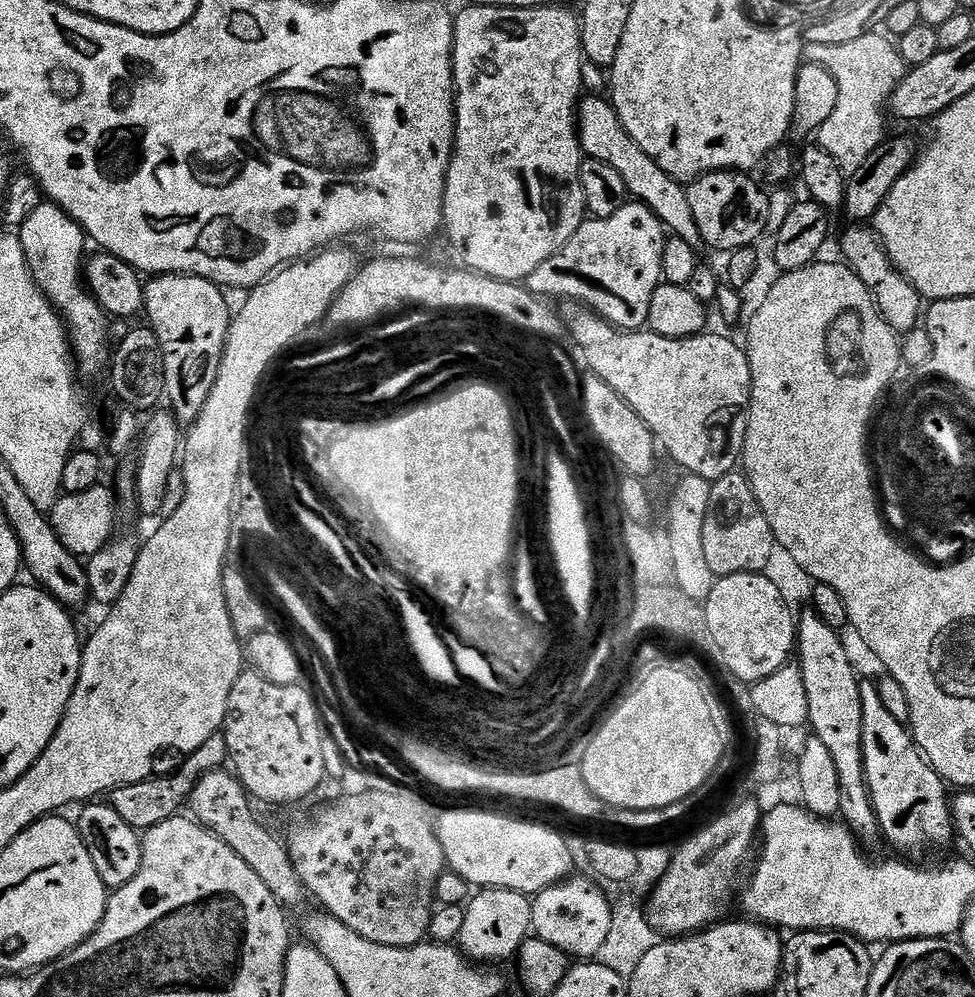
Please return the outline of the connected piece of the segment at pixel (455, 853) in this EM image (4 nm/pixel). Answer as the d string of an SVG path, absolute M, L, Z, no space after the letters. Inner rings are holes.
M452 808L441 814L440 821L437 819L434 827L447 867L461 876L465 884L477 889L505 888L523 892L525 896L532 898L544 888L573 875L573 845L568 845L554 829L547 828L544 824L535 824L532 820L515 820L512 816L499 816L496 812L471 812L468 808Z

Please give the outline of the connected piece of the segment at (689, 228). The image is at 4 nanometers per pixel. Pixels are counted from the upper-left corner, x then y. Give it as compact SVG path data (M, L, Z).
M588 94L578 105L576 130L580 138L580 151L587 159L606 162L606 166L614 166L618 174L622 174L622 182L626 182L629 197L635 198L644 207L651 210L664 223L665 229L675 239L684 240L691 248L700 250L705 247L702 234L698 234L698 222L694 222L694 210L690 210L690 202L685 185L676 180L622 126L618 114L614 110L611 99L599 100L599 95Z

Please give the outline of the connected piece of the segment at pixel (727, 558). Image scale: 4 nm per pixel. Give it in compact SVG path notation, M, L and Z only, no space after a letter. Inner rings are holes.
M743 471L728 472L712 484L702 543L707 565L716 578L743 572L763 573L767 566L777 544L776 536L770 530L770 522L762 506L758 506L758 498L754 498L754 490Z

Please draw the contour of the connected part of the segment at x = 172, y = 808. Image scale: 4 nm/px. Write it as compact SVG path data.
M215 732L198 748L189 753L183 760L184 764L180 770L170 776L157 775L142 782L127 784L121 788L115 788L113 792L107 793L107 803L112 805L114 810L118 810L118 815L134 829L147 830L158 826L158 822L166 822L170 817L177 815L192 797L192 792L196 788L196 783L210 772L223 769L228 759L228 747L224 734Z

